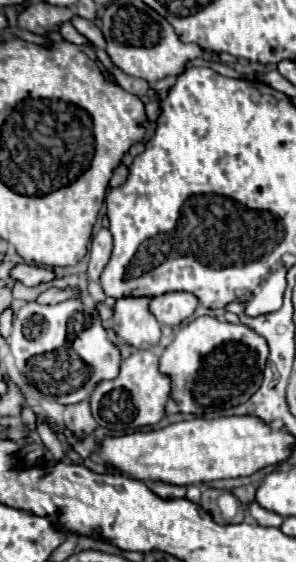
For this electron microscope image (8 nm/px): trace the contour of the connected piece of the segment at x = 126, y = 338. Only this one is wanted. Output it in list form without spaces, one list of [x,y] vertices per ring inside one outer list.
[[[148,298],[116,300],[112,332],[132,348],[154,348],[162,338],[158,320],[148,312]]]

